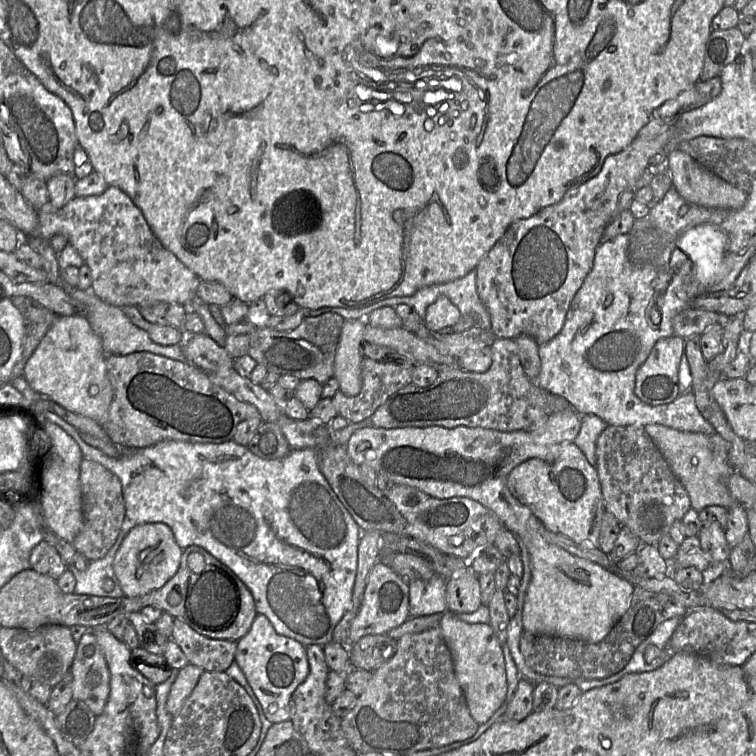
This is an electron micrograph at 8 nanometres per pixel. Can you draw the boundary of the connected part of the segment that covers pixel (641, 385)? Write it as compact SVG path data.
M672 335L660 339L635 377L635 395L644 403L658 406L679 395L678 373L685 350L685 339Z

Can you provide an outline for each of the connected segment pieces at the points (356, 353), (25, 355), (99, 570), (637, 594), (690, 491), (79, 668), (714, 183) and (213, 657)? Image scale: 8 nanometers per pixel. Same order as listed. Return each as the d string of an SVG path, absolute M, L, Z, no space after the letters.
M345 320L341 330L334 359L334 377L339 383L339 390L346 396L357 395L361 383L361 344L365 320Z
M24 295L11 297L11 300L24 321L22 356L13 368L11 379L14 379L23 376L26 362L54 323L57 315L38 301Z
M43 411L43 417L74 439L83 458L110 470L122 484L126 514L114 545L103 558L89 561L86 571L67 565L76 579L75 594L123 597L113 569L116 552L132 528L161 522L170 527L183 550L197 545L230 568L253 595L257 614L265 615L277 633L304 646L324 646L332 641L336 625L352 606L358 547L363 532L321 473L317 449L292 449L281 459L265 460L233 439L221 443L166 440L141 449L127 449L122 456L111 458L88 445L72 425L53 411Z
M635 587L627 611L600 642L589 643L572 638L536 635L523 630L519 647L526 664L540 674L570 679L603 679L621 671L636 648L658 625L672 617L683 617L689 612L668 594Z
M659 424L646 425L644 430L660 451L673 474L685 488L690 499L691 508L699 512L707 506L717 505L728 510L732 506L740 504L731 496L728 488L722 481L724 476L729 476L734 471L733 467L729 463L728 458L724 459L715 455L711 448L709 436L699 432L683 432Z
M88 629L76 644L69 669L72 699L84 702L97 716L102 713L110 693L110 672L92 629Z
M674 149L666 156L666 165L672 179L672 186L686 201L706 207L736 210L744 206L747 201L747 193L727 183L711 171L698 164L687 153Z
M174 618L170 635L189 663L204 671L225 671L235 659L236 642L199 634L179 618Z

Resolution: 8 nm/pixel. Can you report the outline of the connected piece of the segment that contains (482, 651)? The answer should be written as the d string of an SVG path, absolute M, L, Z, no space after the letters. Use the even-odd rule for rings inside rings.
M450 610L442 614L440 628L451 651L454 672L470 713L479 725L484 724L500 708L507 693L507 677L501 643L489 623L467 623Z

